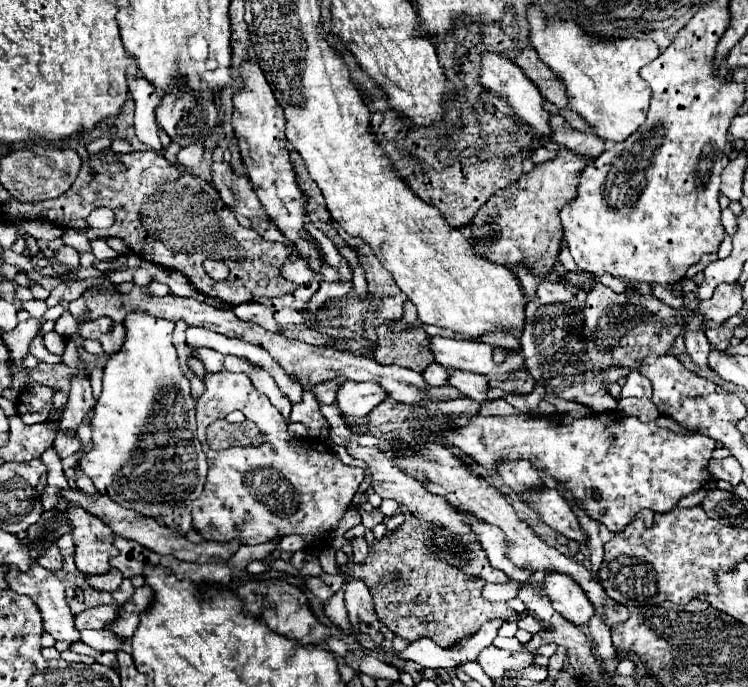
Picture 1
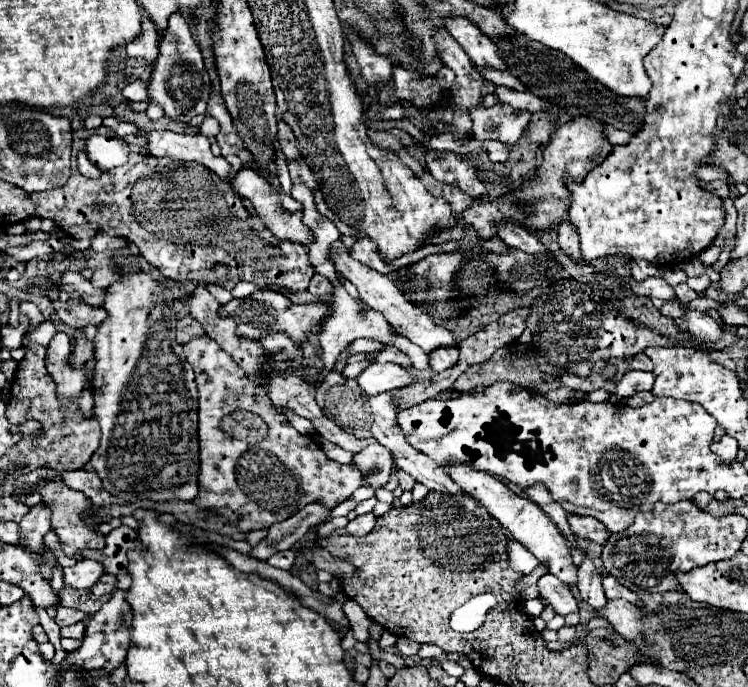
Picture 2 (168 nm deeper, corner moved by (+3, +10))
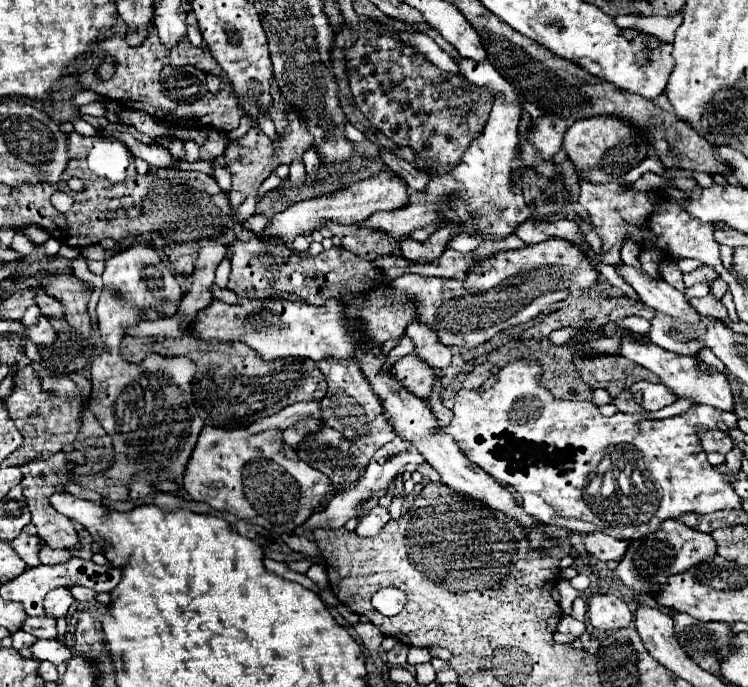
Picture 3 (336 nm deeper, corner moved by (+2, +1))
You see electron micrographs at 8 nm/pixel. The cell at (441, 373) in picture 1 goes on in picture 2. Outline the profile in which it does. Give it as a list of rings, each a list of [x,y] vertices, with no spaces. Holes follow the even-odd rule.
[[[336,280],[334,284],[334,290],[332,290],[332,308],[330,308],[330,314],[320,322],[318,330],[316,330],[316,338],[322,346],[322,360],[324,360],[324,370],[320,372],[322,376],[326,376],[334,364],[336,364],[336,358],[340,356],[340,352],[356,338],[368,338],[368,340],[376,340],[376,342],[384,342],[384,344],[390,344],[390,346],[396,346],[398,350],[402,350],[410,360],[412,360],[412,366],[416,370],[428,370],[430,364],[428,364],[428,354],[424,354],[418,346],[414,346],[408,338],[404,338],[402,334],[398,332],[392,332],[390,330],[392,326],[382,318],[380,312],[364,306],[360,300],[354,300],[346,288],[342,286],[340,280]]]

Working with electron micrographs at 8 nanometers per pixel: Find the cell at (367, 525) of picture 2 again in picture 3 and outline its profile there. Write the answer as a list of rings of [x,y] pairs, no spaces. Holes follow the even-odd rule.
[[[373,507],[371,511],[363,513],[363,519],[357,525],[357,535],[361,537],[377,537],[383,525],[389,521],[389,511],[385,507]]]

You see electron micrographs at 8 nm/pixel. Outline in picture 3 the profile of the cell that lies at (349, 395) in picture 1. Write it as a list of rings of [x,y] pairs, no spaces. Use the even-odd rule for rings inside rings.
[[[409,353],[403,359],[399,359],[395,363],[397,367],[397,375],[401,375],[401,379],[405,379],[405,387],[409,387],[409,391],[413,391],[415,395],[421,397],[429,397],[435,379],[439,377],[439,371],[435,371],[431,365],[427,365],[417,353]]]

